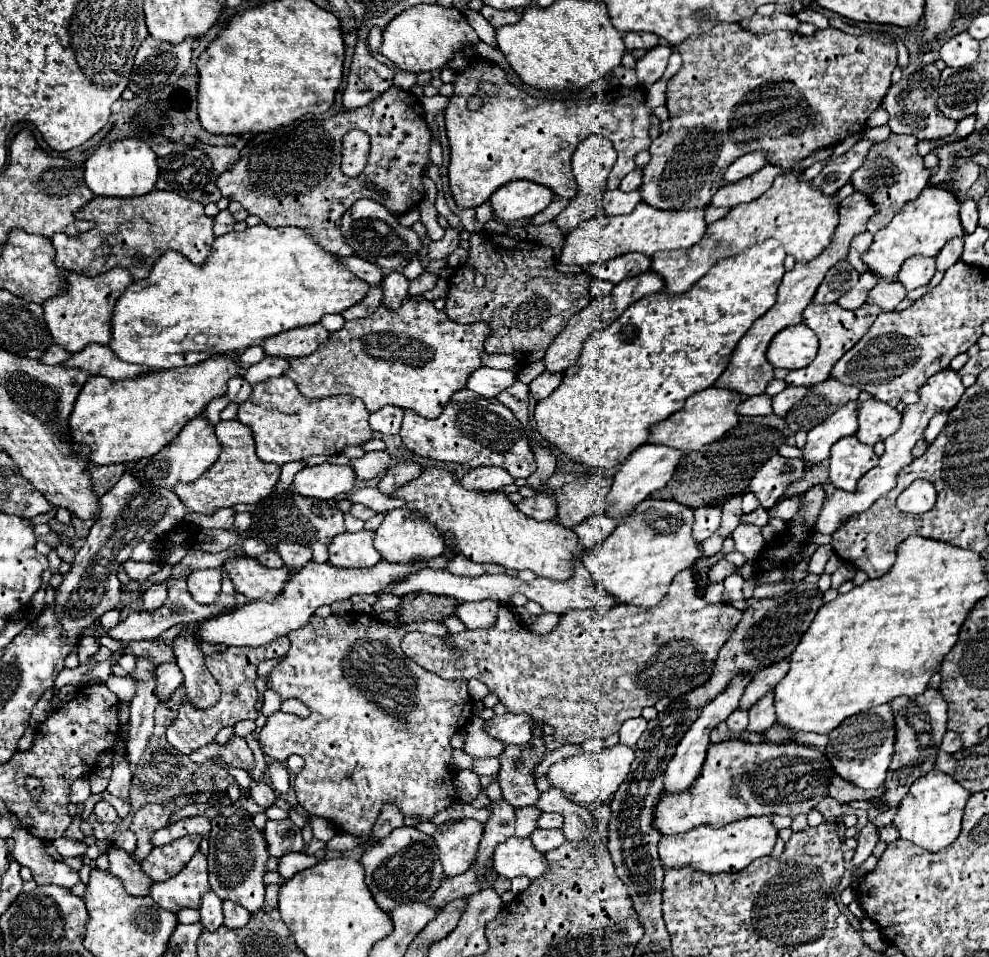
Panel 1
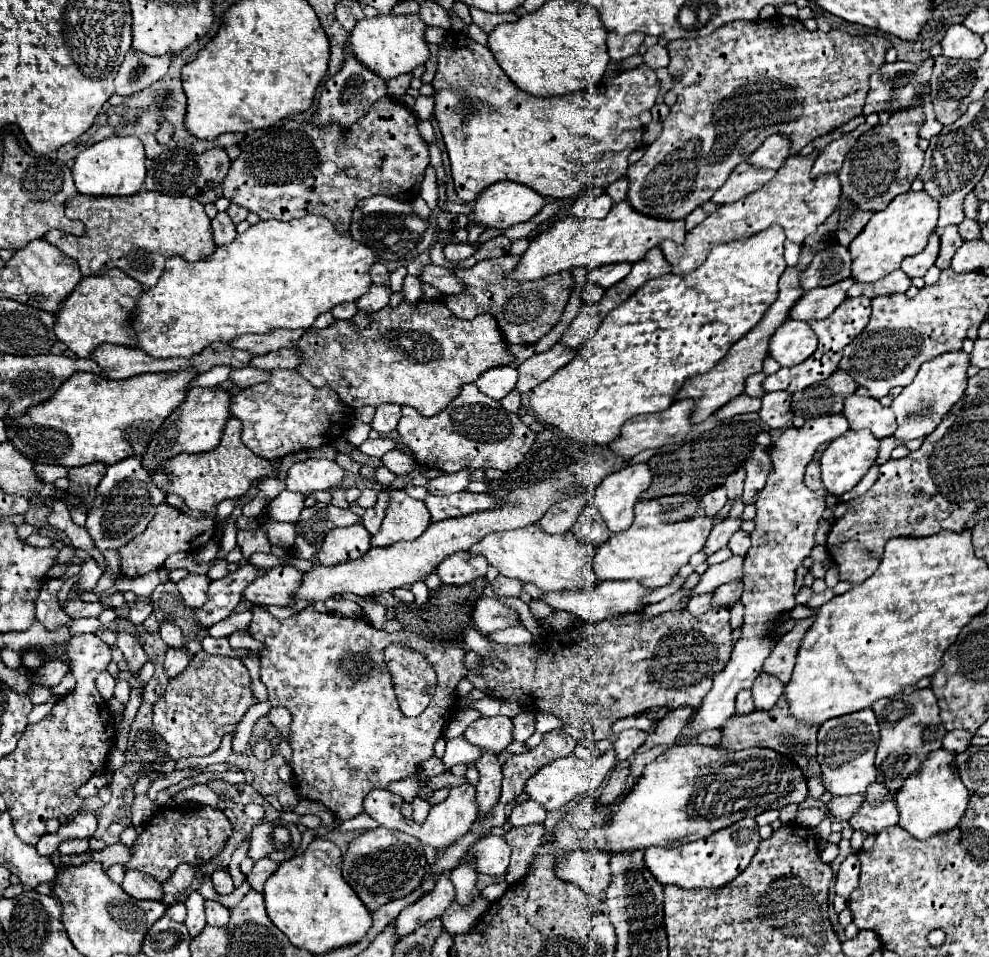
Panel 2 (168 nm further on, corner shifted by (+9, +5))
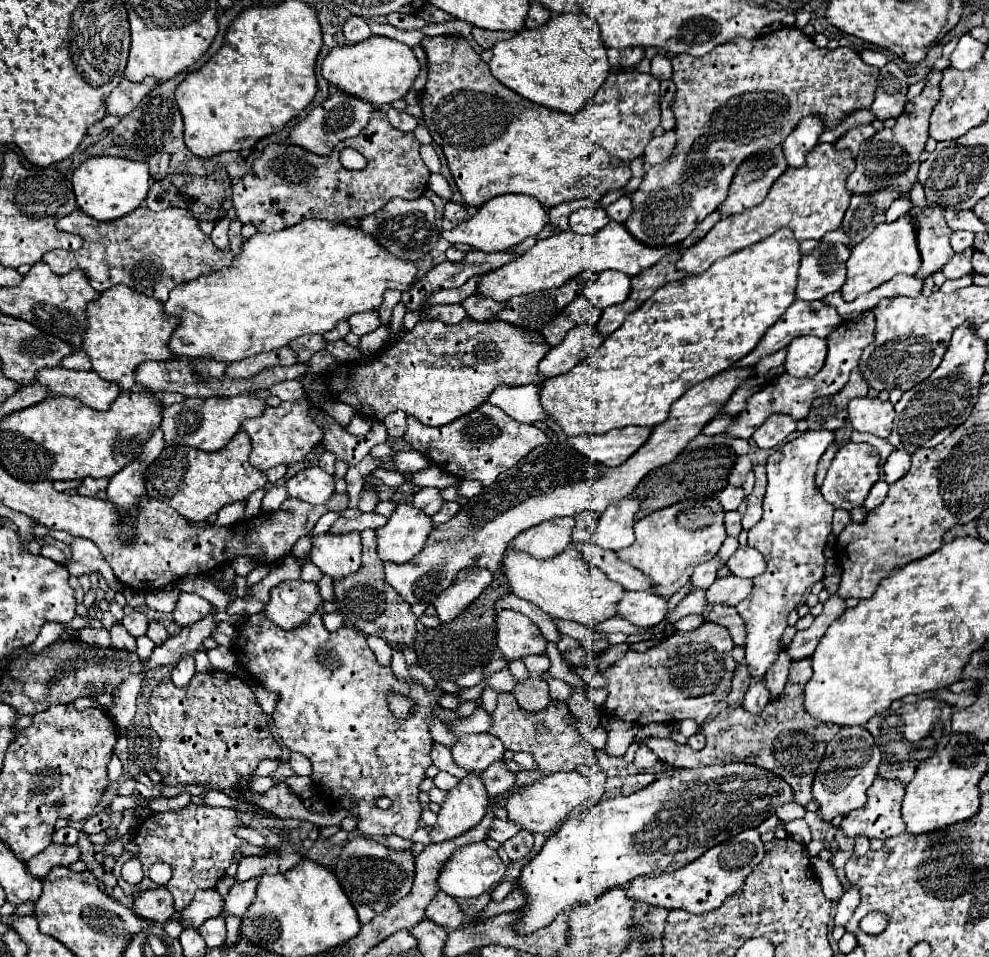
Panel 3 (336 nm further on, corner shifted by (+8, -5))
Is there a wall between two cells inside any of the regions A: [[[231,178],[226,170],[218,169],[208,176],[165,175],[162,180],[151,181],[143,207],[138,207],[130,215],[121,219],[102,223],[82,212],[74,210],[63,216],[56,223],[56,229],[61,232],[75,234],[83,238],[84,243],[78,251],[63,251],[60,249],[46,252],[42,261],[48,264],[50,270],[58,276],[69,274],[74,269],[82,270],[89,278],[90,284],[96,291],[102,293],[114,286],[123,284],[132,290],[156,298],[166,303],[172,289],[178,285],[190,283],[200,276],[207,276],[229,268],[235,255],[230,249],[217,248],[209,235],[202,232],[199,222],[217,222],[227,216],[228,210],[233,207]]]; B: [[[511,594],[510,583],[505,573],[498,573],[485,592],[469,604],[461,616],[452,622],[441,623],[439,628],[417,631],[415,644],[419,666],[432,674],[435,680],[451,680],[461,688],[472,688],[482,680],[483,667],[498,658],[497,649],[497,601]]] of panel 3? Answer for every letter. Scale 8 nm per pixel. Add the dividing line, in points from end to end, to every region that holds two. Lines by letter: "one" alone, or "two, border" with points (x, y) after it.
A: two, border (144, 206), (154, 210), (170, 206), (182, 207), (187, 209), (198, 223)
B: two, border (482, 667), (478, 666), (463, 673), (455, 681)

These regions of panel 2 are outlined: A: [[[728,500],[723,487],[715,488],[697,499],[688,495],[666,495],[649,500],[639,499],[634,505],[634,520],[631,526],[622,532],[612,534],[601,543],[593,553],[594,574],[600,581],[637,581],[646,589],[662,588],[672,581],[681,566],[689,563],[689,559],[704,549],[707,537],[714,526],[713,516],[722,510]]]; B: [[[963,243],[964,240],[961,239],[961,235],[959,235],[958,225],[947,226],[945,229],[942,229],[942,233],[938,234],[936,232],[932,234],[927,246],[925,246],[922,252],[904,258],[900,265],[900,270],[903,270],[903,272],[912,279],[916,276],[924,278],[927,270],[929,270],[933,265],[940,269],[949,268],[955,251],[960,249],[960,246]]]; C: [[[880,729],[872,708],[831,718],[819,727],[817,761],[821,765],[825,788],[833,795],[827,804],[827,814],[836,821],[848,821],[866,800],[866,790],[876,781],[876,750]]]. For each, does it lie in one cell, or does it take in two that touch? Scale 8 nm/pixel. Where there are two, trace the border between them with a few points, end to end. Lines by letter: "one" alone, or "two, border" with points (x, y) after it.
A: two, border (700, 499), (700, 508), (703, 513), (712, 518)
B: two, border (939, 234), (939, 246), (934, 264)
C: two, border (865, 793), (835, 795), (833, 797)

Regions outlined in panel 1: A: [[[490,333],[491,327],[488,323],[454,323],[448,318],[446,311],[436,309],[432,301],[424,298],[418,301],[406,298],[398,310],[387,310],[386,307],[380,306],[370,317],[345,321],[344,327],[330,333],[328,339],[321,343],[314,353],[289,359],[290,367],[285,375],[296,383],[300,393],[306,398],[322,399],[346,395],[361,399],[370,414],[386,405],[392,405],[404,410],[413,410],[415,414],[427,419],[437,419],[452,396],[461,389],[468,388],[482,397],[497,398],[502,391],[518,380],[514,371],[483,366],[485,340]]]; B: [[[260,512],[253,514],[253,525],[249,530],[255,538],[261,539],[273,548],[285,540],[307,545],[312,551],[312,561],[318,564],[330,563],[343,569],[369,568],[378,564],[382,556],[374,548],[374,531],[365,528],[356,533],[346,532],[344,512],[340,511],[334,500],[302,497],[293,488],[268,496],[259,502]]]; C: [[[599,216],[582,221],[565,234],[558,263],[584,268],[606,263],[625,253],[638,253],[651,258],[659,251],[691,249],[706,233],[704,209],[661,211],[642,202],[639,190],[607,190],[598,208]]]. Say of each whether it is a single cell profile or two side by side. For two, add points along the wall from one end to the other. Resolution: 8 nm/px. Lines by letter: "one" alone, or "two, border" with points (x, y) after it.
A: two, border (482, 366), (466, 380), (467, 387)
B: two, border (345, 532), (340, 532), (327, 546), (329, 562)
C: two, border (641, 202), (628, 213), (599, 216)

